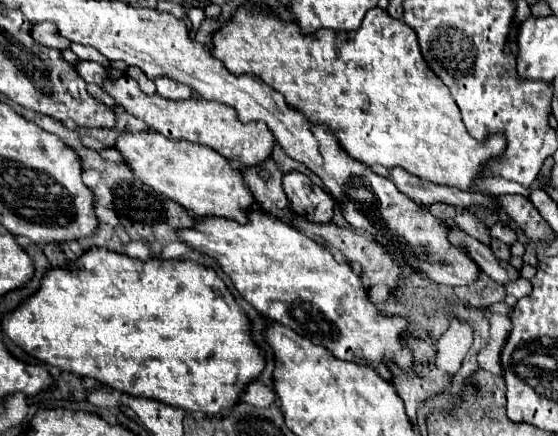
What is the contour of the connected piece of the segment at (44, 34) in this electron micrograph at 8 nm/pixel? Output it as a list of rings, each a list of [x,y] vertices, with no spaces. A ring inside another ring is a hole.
[[[39,22],[33,26],[33,38],[47,46],[47,48],[57,48],[57,50],[65,50],[71,46],[71,40],[67,40],[65,36],[59,36],[59,30],[55,28],[53,22]]]

